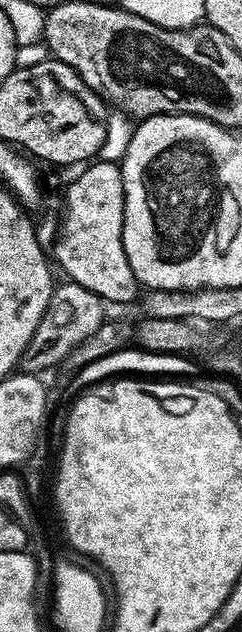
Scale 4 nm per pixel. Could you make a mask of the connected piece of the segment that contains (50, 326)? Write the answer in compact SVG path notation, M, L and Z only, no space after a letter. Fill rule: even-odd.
M71 282L53 287L52 297L46 306L46 314L42 322L38 322L38 330L34 330L34 338L24 351L19 367L25 373L43 373L43 368L52 368L63 362L67 355L80 343L86 341L90 334L98 330L100 324L106 320L104 315L105 301L98 294L86 290L82 286Z

